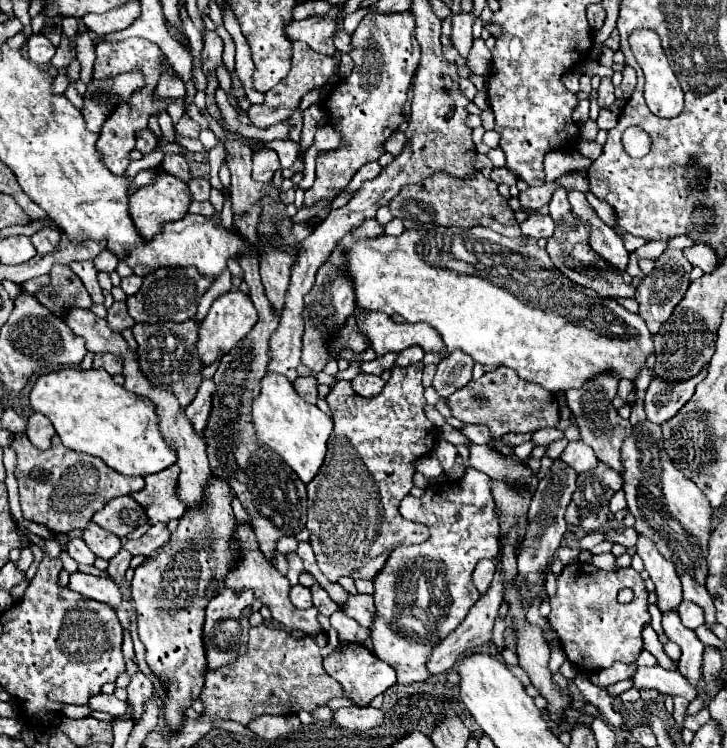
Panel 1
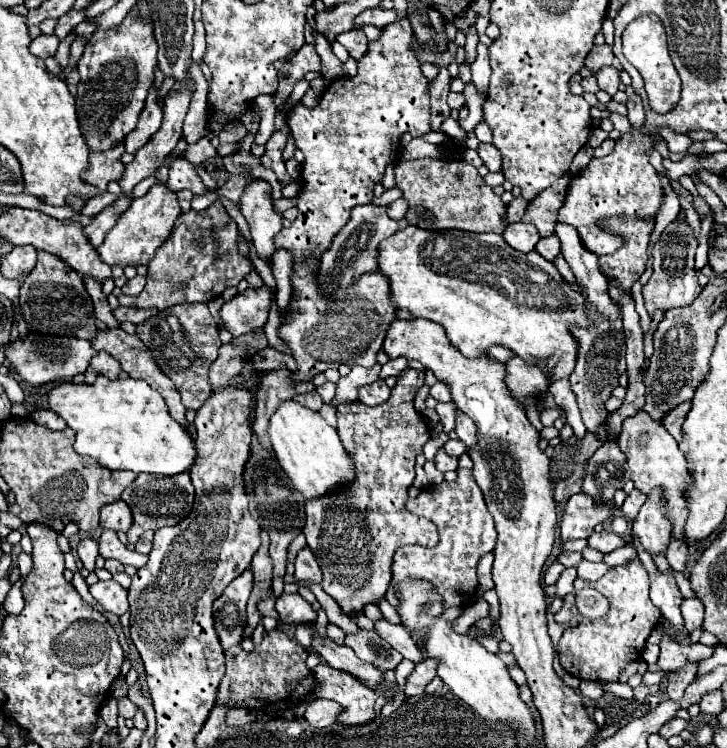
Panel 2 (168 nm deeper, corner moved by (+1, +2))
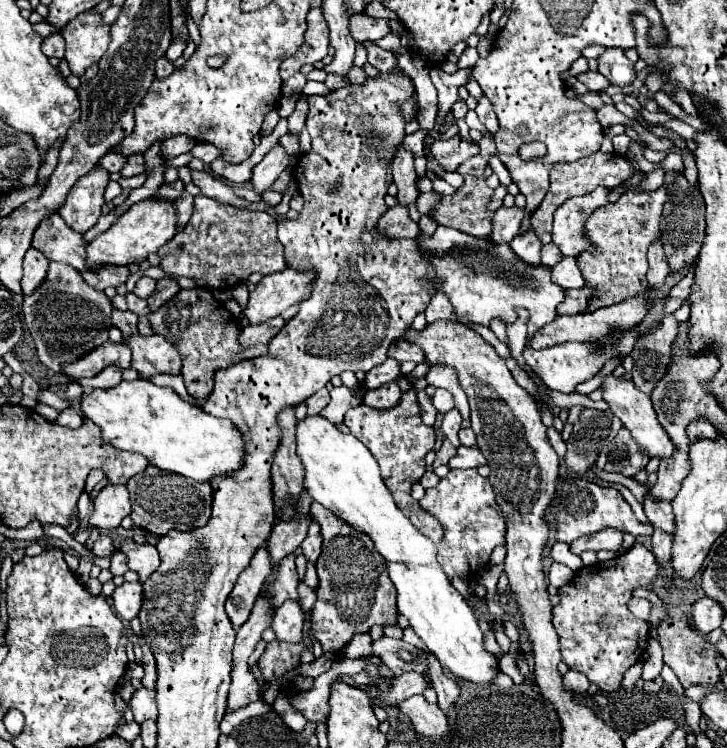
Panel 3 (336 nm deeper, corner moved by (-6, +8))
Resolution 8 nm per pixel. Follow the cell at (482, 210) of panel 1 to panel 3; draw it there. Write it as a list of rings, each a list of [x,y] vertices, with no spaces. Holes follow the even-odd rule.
[[[464,176],[464,184],[452,196],[440,196],[440,202],[430,210],[430,218],[436,220],[436,224],[450,226],[472,236],[488,236],[492,232],[492,214],[494,214],[492,210],[488,210],[492,194],[494,190],[486,184],[486,178]]]

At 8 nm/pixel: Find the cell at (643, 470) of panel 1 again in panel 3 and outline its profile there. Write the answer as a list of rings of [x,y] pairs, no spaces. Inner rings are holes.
[[[606,376],[602,386],[604,386],[604,400],[610,404],[610,410],[622,420],[622,424],[630,430],[632,440],[638,442],[640,450],[644,450],[648,454],[648,458],[658,458],[658,460],[672,458],[672,454],[676,452],[674,450],[676,446],[668,438],[666,430],[660,426],[660,422],[656,418],[656,412],[652,408],[650,396],[640,392],[630,380],[622,380],[622,378],[614,378],[614,376]]]

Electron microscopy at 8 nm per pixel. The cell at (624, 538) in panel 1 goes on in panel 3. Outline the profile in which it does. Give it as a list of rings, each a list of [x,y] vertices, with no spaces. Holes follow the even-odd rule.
[[[600,530],[592,536],[582,536],[576,542],[570,544],[572,552],[580,554],[584,550],[612,550],[612,552],[620,552],[622,548],[622,532],[620,530]]]

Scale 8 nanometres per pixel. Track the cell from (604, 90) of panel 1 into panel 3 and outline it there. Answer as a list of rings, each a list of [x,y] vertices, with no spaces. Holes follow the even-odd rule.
[[[606,48],[598,56],[598,72],[604,74],[610,84],[626,88],[636,80],[636,70],[634,64],[624,56],[620,48]]]

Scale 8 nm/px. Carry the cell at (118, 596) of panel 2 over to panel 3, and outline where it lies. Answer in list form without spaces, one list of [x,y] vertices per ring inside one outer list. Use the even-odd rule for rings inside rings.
[[[124,582],[116,586],[112,594],[112,604],[122,620],[132,620],[138,616],[142,606],[142,588],[140,582]]]

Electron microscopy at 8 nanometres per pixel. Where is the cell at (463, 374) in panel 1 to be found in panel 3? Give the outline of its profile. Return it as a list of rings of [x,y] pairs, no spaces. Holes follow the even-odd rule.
[[[444,388],[436,390],[436,394],[432,396],[432,402],[434,402],[434,406],[436,406],[438,412],[448,412],[448,410],[454,408],[452,394],[448,394],[448,390],[444,390]]]

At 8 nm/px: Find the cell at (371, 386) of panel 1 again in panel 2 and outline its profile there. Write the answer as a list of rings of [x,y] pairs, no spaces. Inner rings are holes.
[[[377,380],[377,382],[361,388],[361,392],[359,392],[359,400],[365,406],[379,406],[379,404],[387,402],[389,396],[391,396],[391,390],[383,380]]]

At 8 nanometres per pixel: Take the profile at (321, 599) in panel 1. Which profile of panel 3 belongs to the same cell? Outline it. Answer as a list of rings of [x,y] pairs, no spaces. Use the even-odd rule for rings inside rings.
[[[310,522],[308,534],[302,542],[302,554],[308,558],[308,562],[316,562],[320,556],[320,546],[322,546],[322,536],[320,536],[320,526],[316,522]]]

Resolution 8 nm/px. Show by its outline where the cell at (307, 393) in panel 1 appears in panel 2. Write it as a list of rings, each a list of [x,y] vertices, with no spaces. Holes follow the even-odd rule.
[[[309,392],[309,394],[295,396],[295,402],[303,404],[303,406],[307,406],[309,410],[315,410],[315,412],[319,412],[321,406],[323,406],[323,400],[321,400],[321,396],[319,396],[317,392]]]

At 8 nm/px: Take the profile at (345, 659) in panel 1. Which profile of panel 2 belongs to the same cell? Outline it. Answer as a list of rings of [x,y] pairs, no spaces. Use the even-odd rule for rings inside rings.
[[[319,664],[313,670],[313,676],[321,688],[315,688],[313,694],[317,698],[329,698],[341,704],[341,712],[337,722],[341,726],[363,726],[375,720],[373,704],[377,694],[369,692],[365,684],[357,684],[353,676],[345,676],[345,672],[337,672],[327,664]]]

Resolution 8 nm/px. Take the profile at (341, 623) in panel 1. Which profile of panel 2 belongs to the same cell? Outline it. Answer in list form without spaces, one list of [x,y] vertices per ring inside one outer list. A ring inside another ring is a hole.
[[[359,630],[357,634],[347,634],[345,644],[353,648],[353,652],[361,660],[371,662],[375,668],[381,668],[381,672],[395,670],[397,664],[403,660],[403,656],[397,650],[389,648],[389,644],[385,644],[385,640],[377,636],[377,632]]]

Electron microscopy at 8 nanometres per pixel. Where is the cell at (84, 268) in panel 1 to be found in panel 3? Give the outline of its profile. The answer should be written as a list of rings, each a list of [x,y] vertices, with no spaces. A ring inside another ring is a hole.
[[[114,308],[112,310],[112,324],[124,334],[124,336],[130,336],[130,334],[136,334],[136,324],[138,324],[138,316],[130,310],[118,310]]]

